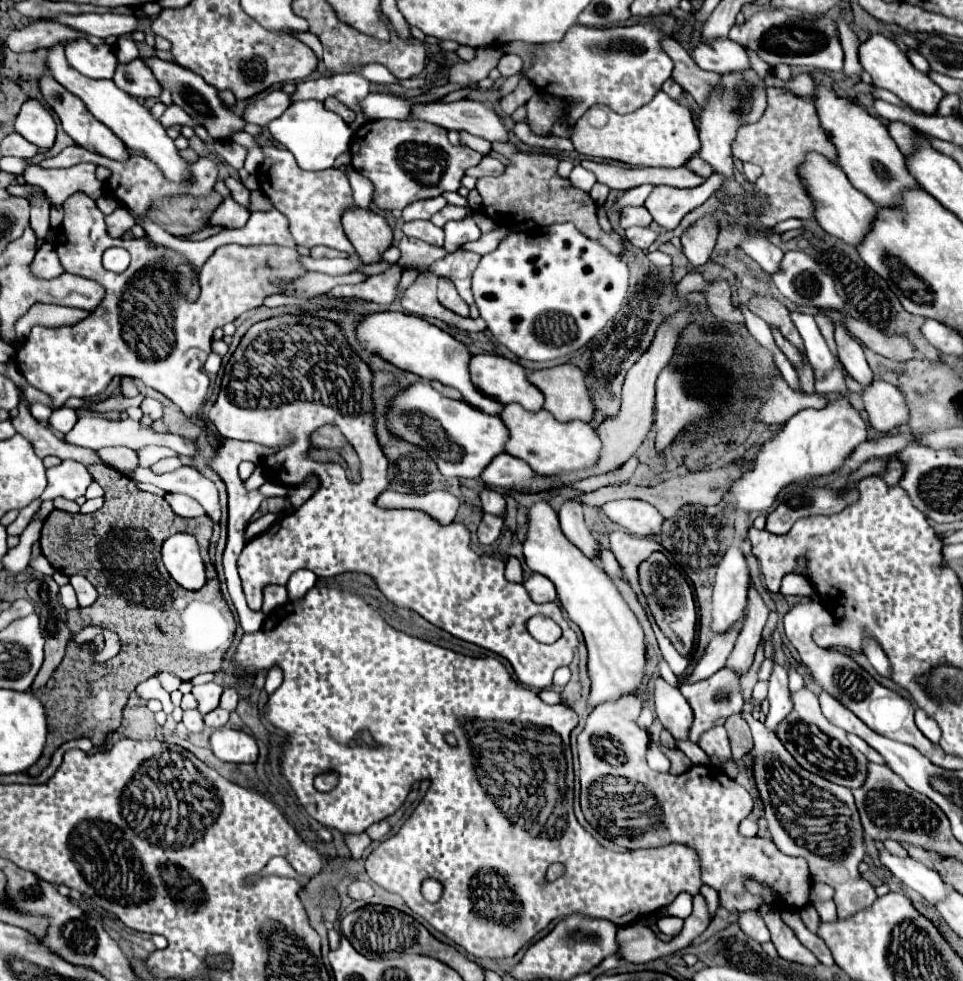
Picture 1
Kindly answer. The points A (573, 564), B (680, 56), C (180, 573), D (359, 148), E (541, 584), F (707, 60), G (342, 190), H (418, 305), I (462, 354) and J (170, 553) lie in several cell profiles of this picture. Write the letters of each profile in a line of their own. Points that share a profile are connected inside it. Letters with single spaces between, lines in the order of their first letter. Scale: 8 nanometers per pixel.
A
B
C J
D
E
F
G
H
I

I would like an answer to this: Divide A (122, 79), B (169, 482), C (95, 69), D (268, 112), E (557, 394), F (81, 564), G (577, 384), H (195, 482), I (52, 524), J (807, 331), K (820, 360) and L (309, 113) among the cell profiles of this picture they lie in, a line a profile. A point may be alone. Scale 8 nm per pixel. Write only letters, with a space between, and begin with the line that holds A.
A
B H
C
D
E G
F I
J K
L

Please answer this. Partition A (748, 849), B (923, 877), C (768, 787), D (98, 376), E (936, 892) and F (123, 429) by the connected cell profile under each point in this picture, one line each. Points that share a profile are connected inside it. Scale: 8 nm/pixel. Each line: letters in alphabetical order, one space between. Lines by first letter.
A
B E
C
D
F

